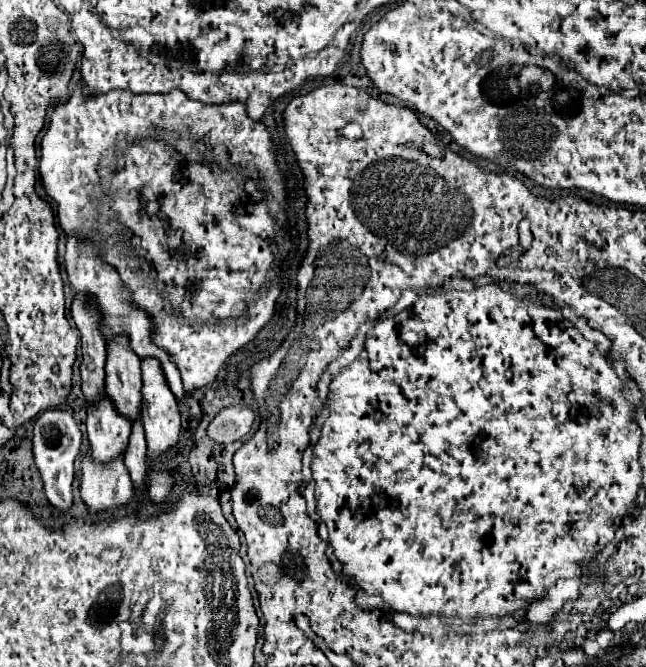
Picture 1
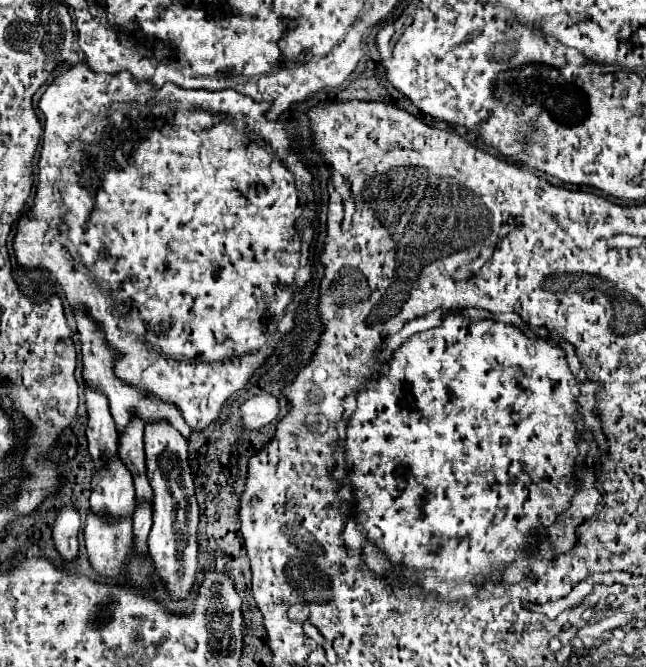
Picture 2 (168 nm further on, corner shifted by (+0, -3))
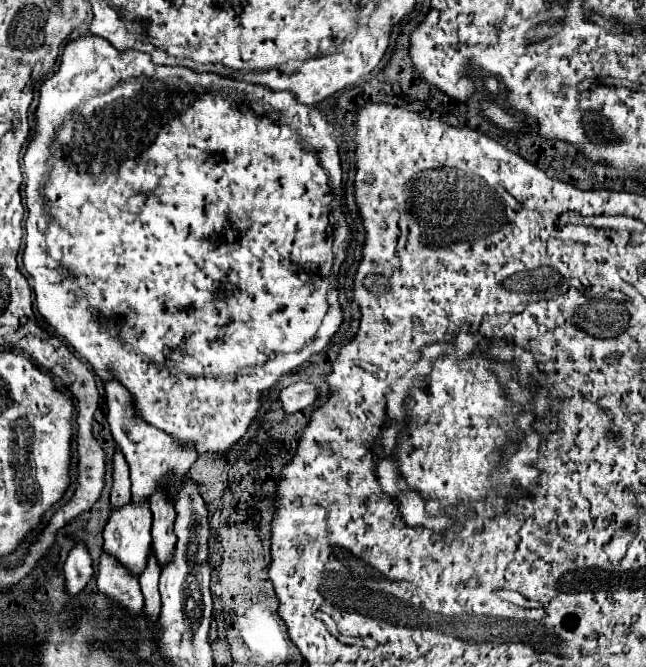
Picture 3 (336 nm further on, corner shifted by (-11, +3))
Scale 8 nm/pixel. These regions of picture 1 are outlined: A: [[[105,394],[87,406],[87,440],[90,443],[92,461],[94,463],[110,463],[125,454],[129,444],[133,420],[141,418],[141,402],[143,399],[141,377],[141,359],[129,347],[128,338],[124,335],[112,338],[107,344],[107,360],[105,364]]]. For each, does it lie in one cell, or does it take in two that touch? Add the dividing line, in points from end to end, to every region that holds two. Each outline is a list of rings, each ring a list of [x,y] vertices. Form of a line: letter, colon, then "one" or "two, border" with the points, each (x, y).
A: two, border (104, 395), (110, 400), (117, 411), (131, 421)

